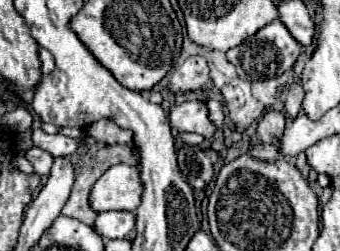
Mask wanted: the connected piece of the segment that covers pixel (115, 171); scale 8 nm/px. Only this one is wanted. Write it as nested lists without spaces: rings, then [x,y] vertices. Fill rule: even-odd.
[[[119,163],[109,167],[93,185],[89,193],[89,207],[95,213],[103,211],[135,211],[141,203],[143,185],[139,171],[131,165]]]

